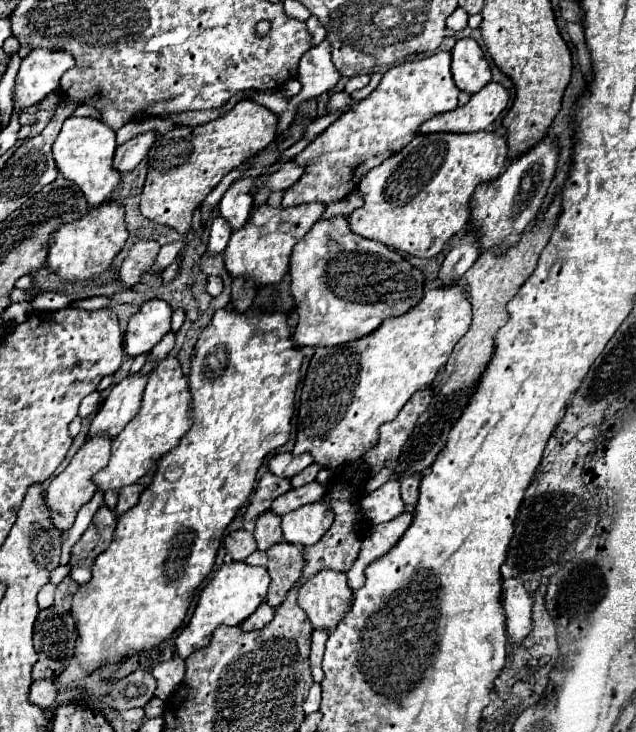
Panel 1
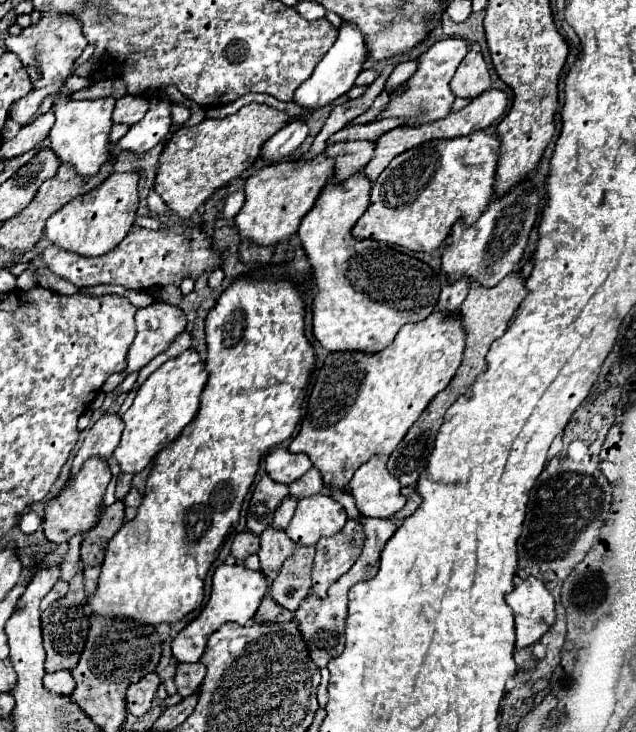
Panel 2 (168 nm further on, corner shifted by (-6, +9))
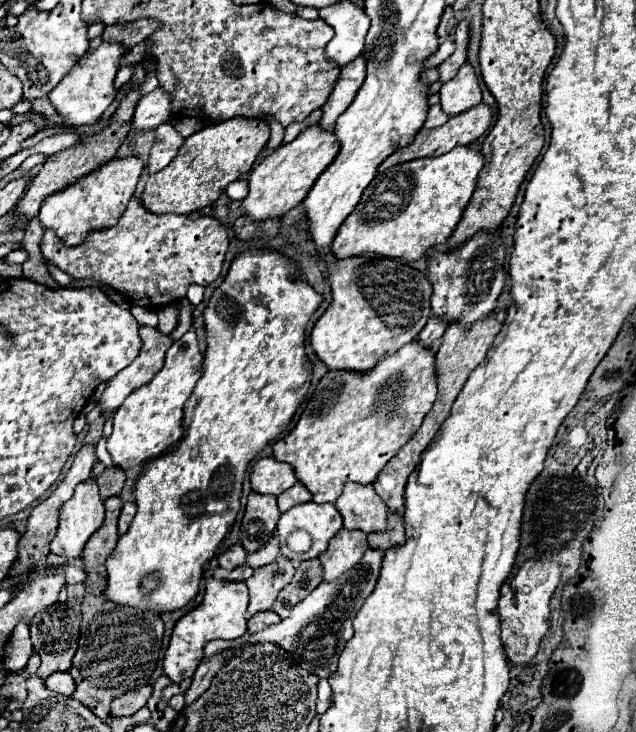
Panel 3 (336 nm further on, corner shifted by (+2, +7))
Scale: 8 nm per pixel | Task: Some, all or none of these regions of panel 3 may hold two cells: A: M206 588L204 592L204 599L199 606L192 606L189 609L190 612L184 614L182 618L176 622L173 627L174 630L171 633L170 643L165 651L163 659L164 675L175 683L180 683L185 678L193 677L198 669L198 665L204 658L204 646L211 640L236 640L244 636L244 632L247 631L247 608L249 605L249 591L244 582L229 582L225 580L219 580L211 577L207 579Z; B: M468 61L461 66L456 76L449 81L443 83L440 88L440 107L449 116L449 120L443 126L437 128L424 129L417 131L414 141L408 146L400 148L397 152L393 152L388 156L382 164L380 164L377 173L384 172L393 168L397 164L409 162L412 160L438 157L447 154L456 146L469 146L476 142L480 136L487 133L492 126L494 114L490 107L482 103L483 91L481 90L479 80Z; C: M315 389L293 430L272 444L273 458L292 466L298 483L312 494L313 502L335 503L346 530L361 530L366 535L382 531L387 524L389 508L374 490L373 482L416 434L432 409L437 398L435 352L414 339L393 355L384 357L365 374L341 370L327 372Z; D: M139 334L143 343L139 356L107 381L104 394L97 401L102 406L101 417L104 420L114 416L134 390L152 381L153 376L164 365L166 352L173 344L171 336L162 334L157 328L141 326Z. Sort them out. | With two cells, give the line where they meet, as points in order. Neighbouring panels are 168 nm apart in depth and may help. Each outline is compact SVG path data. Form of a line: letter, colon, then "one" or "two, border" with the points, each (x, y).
A: one
B: two, border (481, 103), (465, 111), (449, 117)
C: two, border (372, 484), (348, 481), (341, 489), (335, 502)
D: one

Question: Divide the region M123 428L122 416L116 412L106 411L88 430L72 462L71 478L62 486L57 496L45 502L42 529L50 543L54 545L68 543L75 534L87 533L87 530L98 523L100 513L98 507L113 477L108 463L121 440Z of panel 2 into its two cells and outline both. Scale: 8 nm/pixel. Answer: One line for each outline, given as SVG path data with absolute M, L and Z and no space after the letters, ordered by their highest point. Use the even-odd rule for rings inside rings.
M107 412L95 422L95 424L88 430L86 438L80 446L80 450L76 452L74 461L72 462L71 477L79 473L83 462L90 457L104 457L110 459L118 446L124 422L122 416L116 412Z
M90 457L83 462L79 473L62 486L58 495L45 502L42 529L50 543L54 545L62 544L62 542L68 543L72 537L75 537L75 534L87 533L87 530L92 529L98 523L100 513L98 507L113 477L110 473L109 462L110 459L104 457Z

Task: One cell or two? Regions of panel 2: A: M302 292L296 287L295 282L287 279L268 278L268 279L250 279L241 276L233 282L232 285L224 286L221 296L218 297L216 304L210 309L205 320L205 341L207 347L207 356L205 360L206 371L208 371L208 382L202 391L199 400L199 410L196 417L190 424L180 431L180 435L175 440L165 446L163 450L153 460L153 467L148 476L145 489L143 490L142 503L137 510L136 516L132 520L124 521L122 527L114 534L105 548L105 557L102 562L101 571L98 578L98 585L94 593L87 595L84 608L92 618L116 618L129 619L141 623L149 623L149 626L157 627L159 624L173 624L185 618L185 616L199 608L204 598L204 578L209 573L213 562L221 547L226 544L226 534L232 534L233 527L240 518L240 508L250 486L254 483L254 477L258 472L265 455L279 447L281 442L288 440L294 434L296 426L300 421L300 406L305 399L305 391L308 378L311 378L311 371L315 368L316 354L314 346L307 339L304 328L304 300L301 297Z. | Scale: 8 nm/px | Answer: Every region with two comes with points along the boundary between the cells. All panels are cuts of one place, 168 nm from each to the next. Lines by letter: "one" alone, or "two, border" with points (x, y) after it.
A: one

